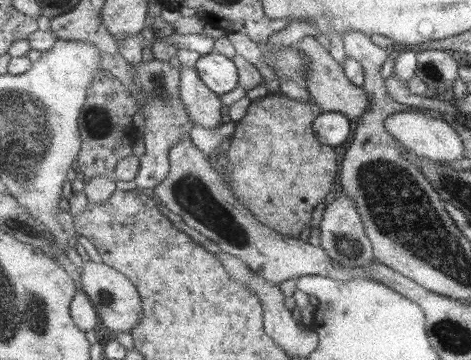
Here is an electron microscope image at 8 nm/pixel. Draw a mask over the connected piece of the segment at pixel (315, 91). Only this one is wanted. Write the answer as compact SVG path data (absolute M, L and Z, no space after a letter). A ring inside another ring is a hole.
M316 37L302 38L295 49L300 49L300 52L309 59L309 73L304 79L304 87L309 93L310 99L316 102L323 112L343 113L352 121L357 123L362 121L362 117L366 115L372 105L370 94L350 81L344 72L345 68L335 59L329 49L324 49Z

